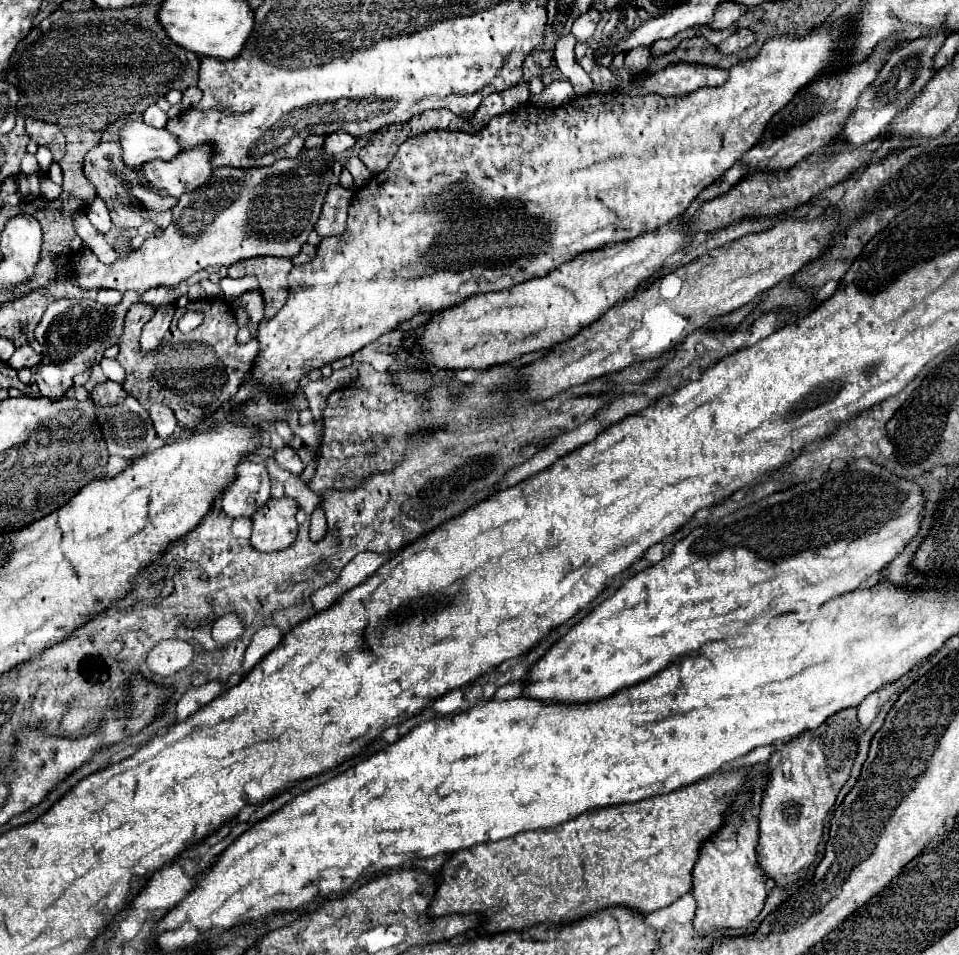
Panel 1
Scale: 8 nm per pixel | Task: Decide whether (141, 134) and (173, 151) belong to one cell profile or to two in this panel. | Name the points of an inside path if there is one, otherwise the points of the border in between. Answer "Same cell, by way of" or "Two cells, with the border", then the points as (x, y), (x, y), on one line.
Same cell, by way of (171, 149)

